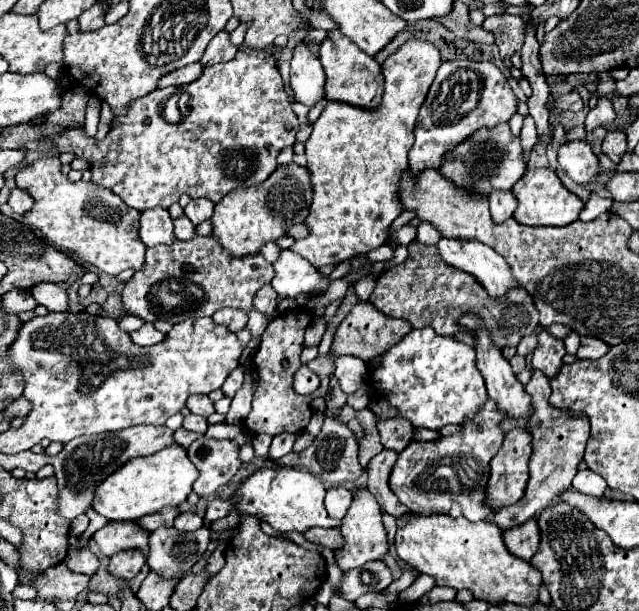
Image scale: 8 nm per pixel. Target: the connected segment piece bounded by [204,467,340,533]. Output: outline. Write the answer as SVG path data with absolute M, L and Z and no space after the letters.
M262 467L256 469L252 475L248 475L238 489L234 491L234 495L220 499L216 497L208 509L206 509L206 521L216 521L220 517L230 515L232 511L242 515L248 513L260 521L266 521L270 527L274 527L276 531L306 531L310 527L340 527L340 523L336 523L334 519L328 517L326 507L324 507L324 495L326 489L324 485L308 471L304 469L288 469L288 467Z

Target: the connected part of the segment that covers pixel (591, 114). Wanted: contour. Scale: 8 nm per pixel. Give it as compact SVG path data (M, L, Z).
M600 97L600 99L598 99L598 105L588 111L584 129L586 129L586 133L592 133L592 131L596 131L598 127L608 127L610 123L614 123L614 119L616 119L616 113L614 113L614 109L612 109L610 99Z

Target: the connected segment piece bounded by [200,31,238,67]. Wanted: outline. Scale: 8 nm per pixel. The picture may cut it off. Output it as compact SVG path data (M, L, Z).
M220 31L218 35L214 35L214 39L210 41L204 57L202 57L202 67L208 67L208 65L216 65L216 63L222 63L222 61L230 61L234 55L236 55L236 47L230 45L230 37L226 31Z

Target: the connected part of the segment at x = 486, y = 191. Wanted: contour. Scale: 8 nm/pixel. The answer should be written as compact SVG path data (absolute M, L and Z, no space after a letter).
M498 123L496 127L480 127L466 141L448 149L438 171L444 179L452 181L456 187L468 193L490 195L490 191L512 189L526 171L526 159L524 149L520 147L520 137L514 137L508 123Z

